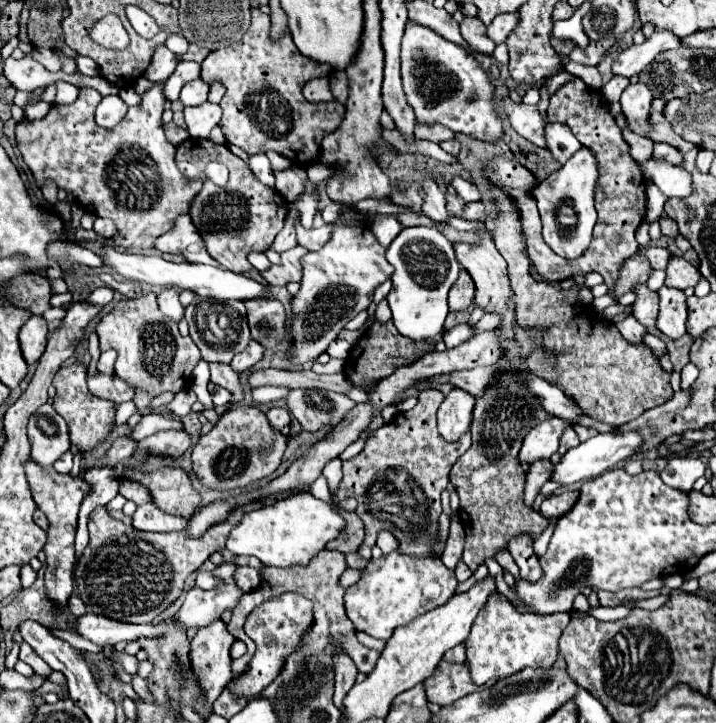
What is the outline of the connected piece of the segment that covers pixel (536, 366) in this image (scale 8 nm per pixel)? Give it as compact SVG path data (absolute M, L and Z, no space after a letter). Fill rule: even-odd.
M499 196L495 204L503 210L503 214L495 218L495 246L509 264L517 322L527 332L543 332L541 346L533 346L533 352L527 358L529 370L549 384L559 386L589 418L611 426L627 424L639 418L645 410L665 404L673 396L673 388L669 384L669 374L663 372L649 346L629 344L613 322L581 304L577 288L561 290L549 282L535 280L529 274L529 258L525 254L525 242L521 238L521 226L513 212L513 204L505 196ZM547 352L557 356L555 364L547 362Z

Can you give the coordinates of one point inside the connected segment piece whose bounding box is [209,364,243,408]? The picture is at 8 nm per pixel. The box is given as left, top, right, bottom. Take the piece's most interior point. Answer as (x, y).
(222, 374)

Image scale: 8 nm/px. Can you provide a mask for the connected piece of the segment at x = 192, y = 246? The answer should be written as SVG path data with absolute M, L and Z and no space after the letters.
M187 214L179 216L175 226L157 238L155 248L159 252L167 252L167 254L181 254L187 262L193 264L211 264L211 266L219 266L209 252L205 250L203 238L197 234L197 228L193 226L191 218Z

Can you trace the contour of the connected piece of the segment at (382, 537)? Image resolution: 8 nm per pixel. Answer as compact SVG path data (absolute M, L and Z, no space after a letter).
M383 530L381 534L379 534L379 538L377 538L377 546L381 548L381 552L383 554L389 554L389 552L393 552L393 550L397 550L397 540L391 536L391 532L387 532L387 530Z

